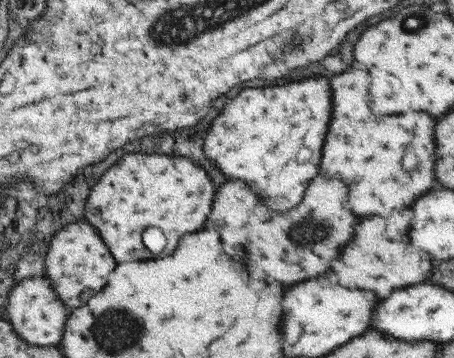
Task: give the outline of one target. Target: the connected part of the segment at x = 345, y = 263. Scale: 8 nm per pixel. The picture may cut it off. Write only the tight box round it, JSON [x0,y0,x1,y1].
[328,210,435,299]

